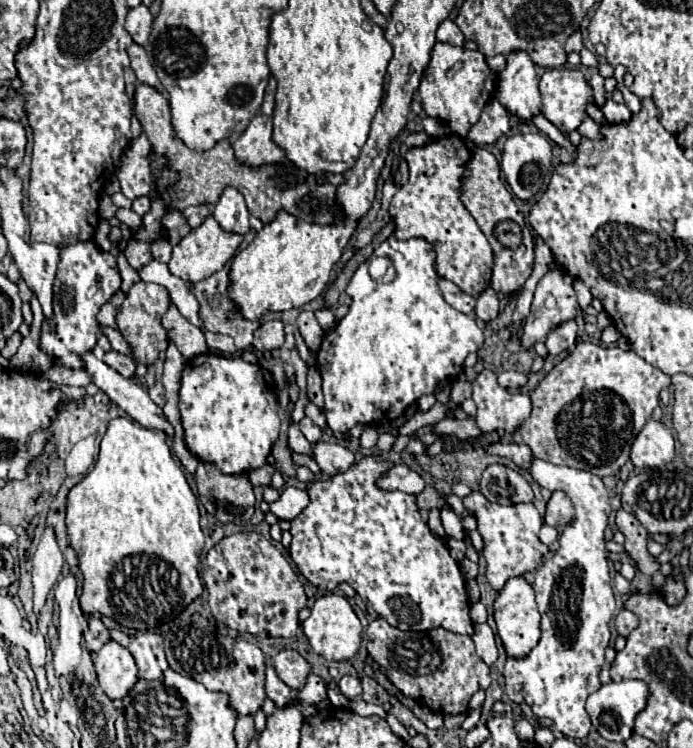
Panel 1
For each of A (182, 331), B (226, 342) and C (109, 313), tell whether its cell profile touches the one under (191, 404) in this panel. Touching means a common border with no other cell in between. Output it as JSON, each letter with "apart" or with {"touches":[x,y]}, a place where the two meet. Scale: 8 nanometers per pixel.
{"A":{"touches":[197,355]},"B":{"touches":[218,352]},"C":"apart"}

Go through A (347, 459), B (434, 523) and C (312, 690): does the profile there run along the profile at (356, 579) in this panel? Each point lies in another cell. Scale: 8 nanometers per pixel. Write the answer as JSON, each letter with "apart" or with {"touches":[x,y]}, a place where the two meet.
{"A":{"touches":[341,471]},"B":{"touches":[433,533]},"C":"apart"}

